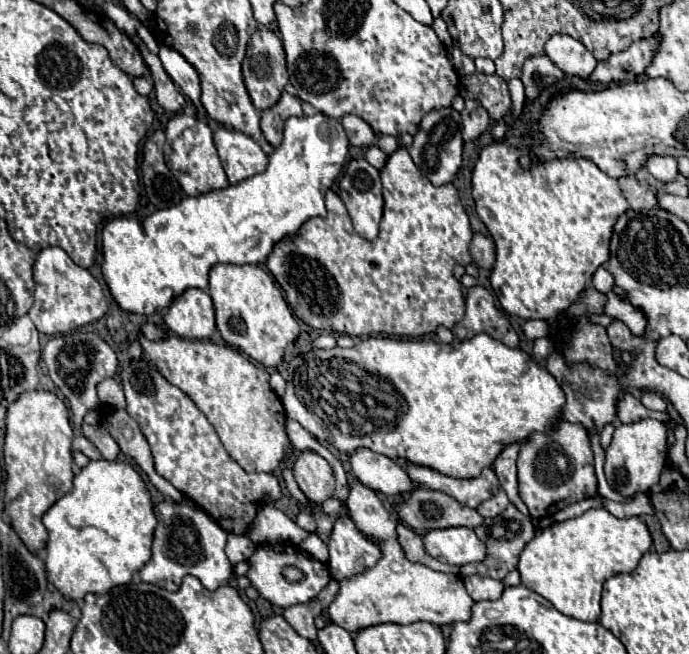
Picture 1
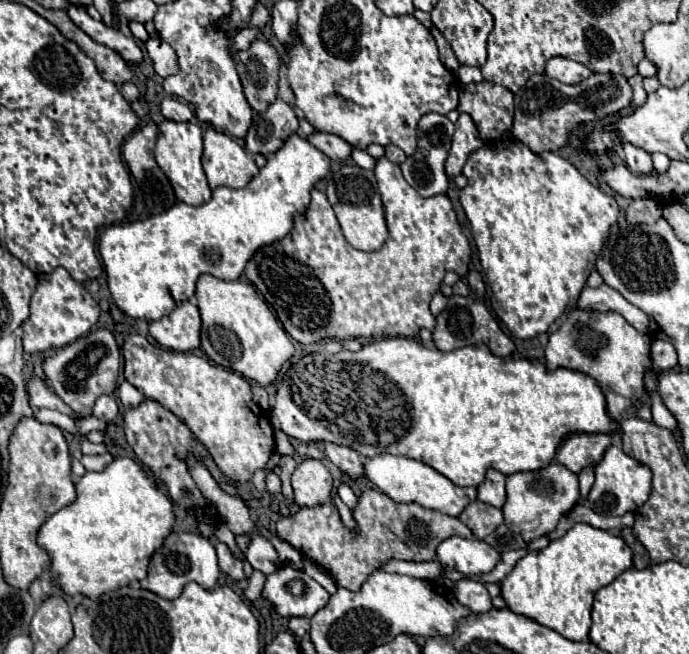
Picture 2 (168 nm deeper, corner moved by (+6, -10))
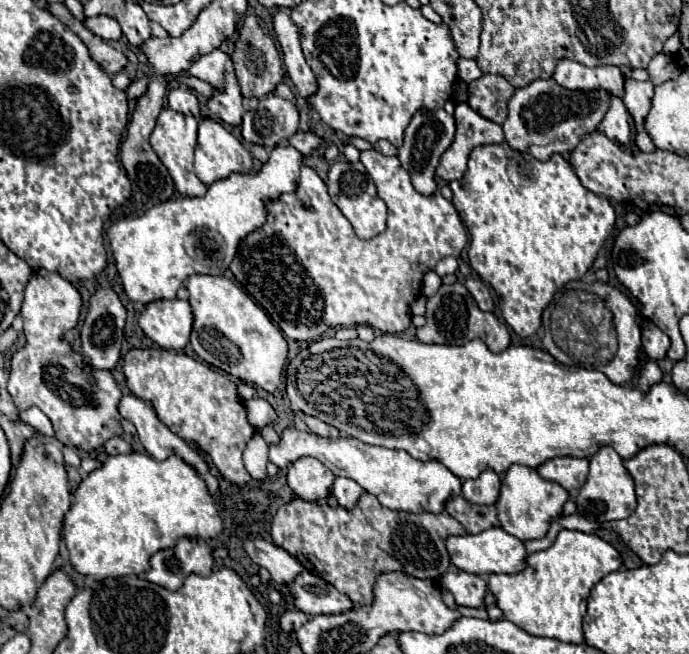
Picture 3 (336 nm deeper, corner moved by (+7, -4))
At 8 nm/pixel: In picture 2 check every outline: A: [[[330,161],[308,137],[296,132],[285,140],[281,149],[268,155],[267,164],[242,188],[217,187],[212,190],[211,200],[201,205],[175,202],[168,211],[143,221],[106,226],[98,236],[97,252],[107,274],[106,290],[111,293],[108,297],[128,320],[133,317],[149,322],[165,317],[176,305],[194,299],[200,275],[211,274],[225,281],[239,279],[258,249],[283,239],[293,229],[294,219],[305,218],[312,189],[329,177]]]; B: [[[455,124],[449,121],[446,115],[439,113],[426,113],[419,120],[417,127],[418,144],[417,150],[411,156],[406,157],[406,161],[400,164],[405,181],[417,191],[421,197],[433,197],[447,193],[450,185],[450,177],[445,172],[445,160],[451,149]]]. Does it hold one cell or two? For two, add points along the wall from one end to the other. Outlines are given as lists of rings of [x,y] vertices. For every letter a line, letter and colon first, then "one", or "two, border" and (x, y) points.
A: one
B: one

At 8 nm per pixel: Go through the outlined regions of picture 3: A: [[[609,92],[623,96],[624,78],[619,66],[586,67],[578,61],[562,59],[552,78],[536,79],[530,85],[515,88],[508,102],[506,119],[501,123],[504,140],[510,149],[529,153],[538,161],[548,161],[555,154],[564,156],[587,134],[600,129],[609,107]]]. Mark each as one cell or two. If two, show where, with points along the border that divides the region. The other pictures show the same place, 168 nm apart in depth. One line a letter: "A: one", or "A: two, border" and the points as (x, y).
A: two, border (552, 78), (571, 90), (604, 88), (608, 92)

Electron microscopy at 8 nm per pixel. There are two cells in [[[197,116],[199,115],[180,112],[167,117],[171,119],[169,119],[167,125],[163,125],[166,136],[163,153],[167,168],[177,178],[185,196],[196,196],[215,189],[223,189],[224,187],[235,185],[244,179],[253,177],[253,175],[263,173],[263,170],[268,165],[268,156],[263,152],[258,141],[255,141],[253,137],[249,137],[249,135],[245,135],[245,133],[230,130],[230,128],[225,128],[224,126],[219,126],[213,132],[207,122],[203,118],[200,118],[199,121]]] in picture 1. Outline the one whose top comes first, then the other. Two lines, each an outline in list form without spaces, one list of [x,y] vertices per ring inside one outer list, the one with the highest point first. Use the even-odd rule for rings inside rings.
[[[180,112],[167,117],[171,119],[167,125],[163,125],[166,136],[163,153],[167,168],[177,178],[185,196],[201,195],[230,185],[214,145],[214,132],[203,118],[199,121],[197,116],[199,115]]]
[[[219,126],[213,133],[213,140],[230,185],[266,169],[268,156],[253,137]]]

